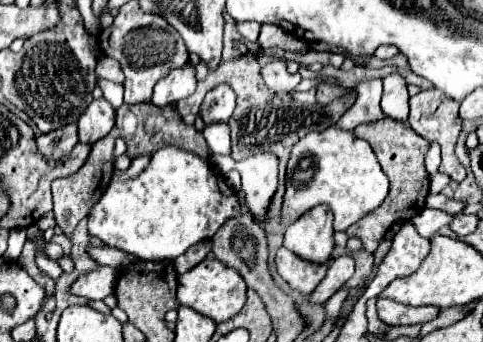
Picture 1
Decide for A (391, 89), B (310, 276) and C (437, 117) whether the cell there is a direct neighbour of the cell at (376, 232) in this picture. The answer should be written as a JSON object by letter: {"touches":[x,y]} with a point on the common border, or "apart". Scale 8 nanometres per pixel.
{"A":{"touches":[398,120]},"B":"apart","C":{"touches":[418,134]}}

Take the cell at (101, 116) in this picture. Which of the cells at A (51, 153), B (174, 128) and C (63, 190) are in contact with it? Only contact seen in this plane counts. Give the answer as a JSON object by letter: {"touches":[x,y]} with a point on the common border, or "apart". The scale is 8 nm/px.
{"A":{"touches":[77,132]},"B":{"touches":[115,118]},"C":{"touches":[104,136]}}

